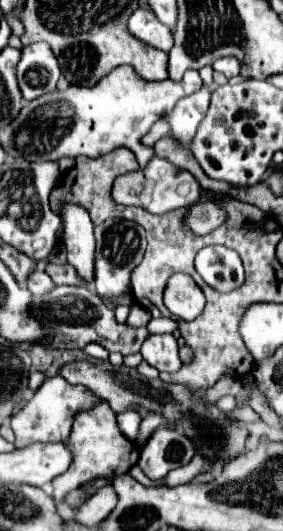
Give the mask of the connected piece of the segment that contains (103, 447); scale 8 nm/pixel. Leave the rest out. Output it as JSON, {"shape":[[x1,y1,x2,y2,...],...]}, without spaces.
{"shape":[[99,403,93,411,83,411,75,417,67,445,69,445,69,451,73,455,73,463,65,473,61,473,53,479,55,503,61,503,69,491,77,489,79,485,83,485,87,481,93,481,97,477,113,479,117,475,127,473,139,459,139,447,135,443,131,443,119,431,117,421,115,421,115,413,107,403]]}

